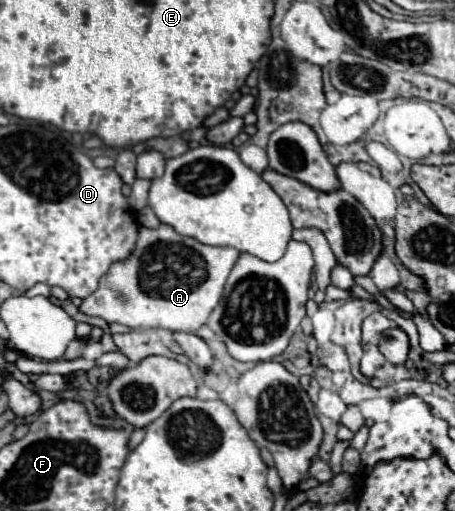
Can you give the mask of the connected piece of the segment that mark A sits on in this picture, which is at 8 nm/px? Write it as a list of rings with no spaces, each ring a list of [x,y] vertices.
[[[160,224],[156,230],[140,228],[140,236],[132,256],[116,262],[100,280],[94,294],[82,300],[80,312],[104,318],[108,324],[118,322],[130,328],[166,328],[180,332],[196,332],[206,324],[232,266],[238,262],[236,248],[216,248],[200,244]]]

